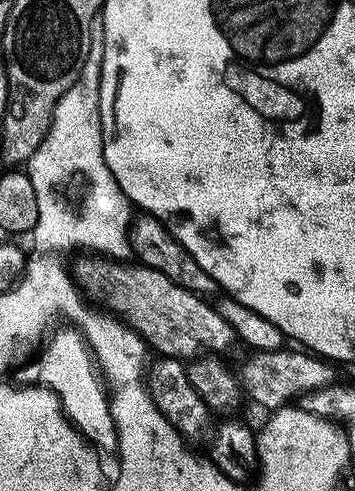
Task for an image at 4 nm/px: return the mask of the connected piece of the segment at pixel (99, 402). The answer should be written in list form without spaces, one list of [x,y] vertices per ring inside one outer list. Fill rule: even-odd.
[[[65,329],[69,330],[59,331],[41,354],[41,363],[37,366],[40,385],[55,391],[61,409],[90,444],[97,448],[116,447],[117,429],[113,423],[113,413],[109,410],[107,390],[95,369],[94,359],[76,329]]]

